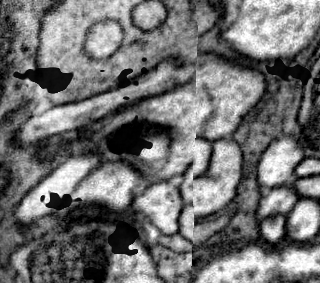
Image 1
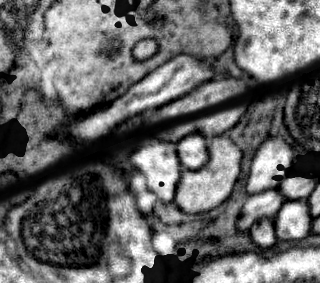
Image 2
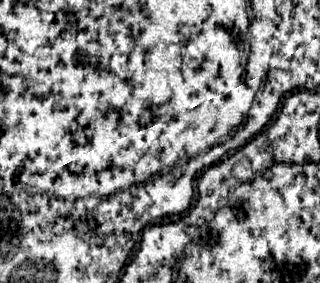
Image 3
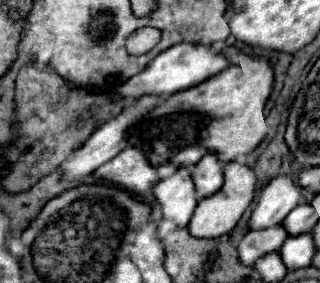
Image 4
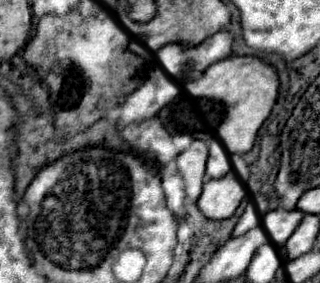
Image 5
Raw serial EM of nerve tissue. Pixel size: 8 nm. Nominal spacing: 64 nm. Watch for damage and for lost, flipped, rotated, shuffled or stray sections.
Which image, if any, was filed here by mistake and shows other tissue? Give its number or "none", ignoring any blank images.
3

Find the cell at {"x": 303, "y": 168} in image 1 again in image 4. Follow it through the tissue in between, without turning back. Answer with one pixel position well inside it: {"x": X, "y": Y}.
{"x": 319, "y": 179}

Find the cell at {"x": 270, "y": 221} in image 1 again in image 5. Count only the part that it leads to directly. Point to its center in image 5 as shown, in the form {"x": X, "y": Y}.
{"x": 261, "y": 271}

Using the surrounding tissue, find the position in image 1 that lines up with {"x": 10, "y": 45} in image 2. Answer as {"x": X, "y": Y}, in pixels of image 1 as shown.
{"x": 4, "y": 42}

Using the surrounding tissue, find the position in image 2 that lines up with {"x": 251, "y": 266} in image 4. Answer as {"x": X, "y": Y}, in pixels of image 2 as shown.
{"x": 241, "y": 241}

